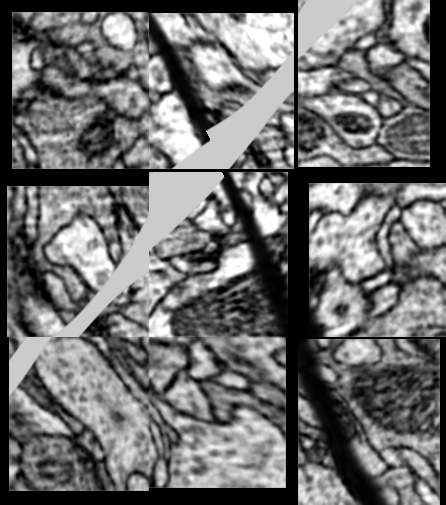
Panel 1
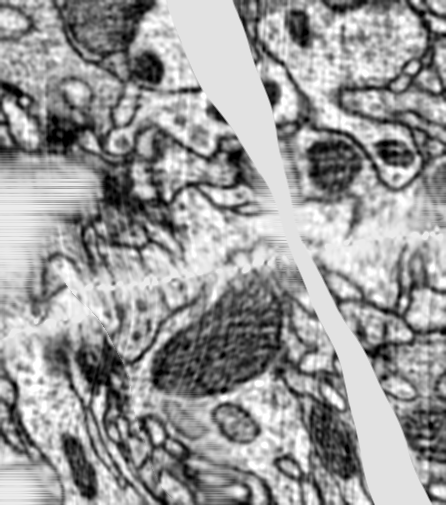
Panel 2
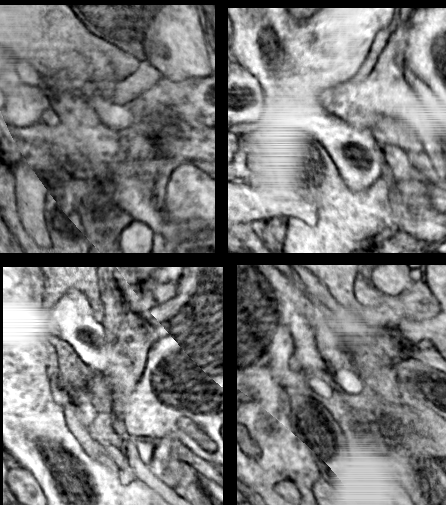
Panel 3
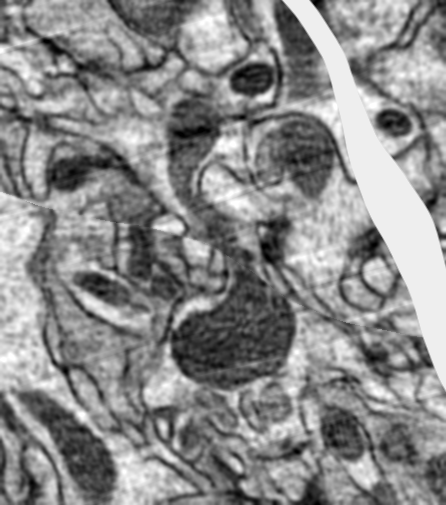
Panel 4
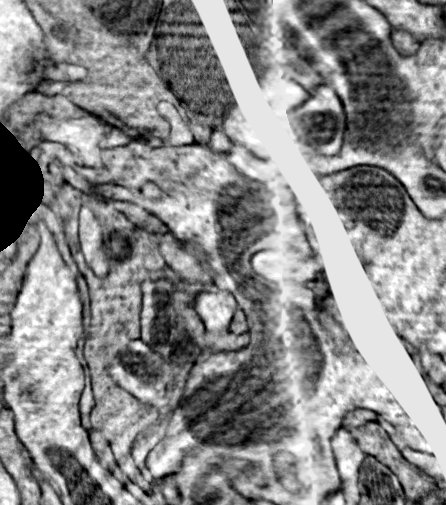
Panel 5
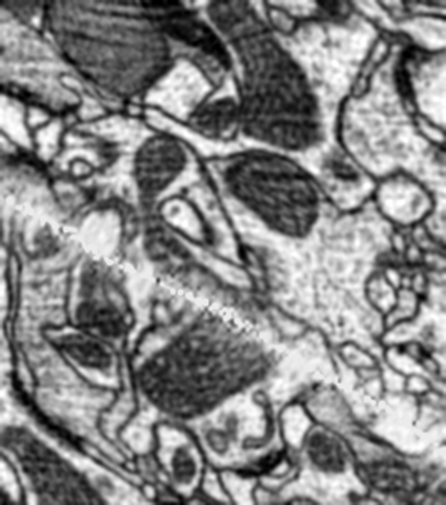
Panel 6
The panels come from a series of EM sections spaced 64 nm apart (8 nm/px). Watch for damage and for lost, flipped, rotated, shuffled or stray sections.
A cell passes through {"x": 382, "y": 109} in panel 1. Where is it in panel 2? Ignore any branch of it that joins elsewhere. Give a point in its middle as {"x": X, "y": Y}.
{"x": 435, "y": 147}

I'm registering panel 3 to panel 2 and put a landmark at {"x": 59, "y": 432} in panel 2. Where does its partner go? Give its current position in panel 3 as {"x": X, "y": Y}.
{"x": 41, "y": 444}

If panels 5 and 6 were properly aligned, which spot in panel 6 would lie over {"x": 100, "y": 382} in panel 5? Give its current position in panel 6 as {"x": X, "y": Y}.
{"x": 37, "y": 363}

